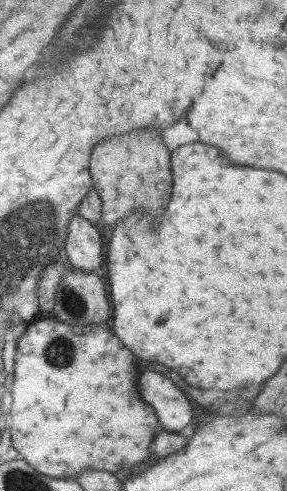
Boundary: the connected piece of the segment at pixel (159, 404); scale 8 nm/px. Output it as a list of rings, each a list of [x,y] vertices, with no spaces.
[[[145,370],[139,376],[137,386],[143,400],[155,408],[163,430],[174,433],[189,432],[193,420],[191,404],[187,396],[167,376]]]

